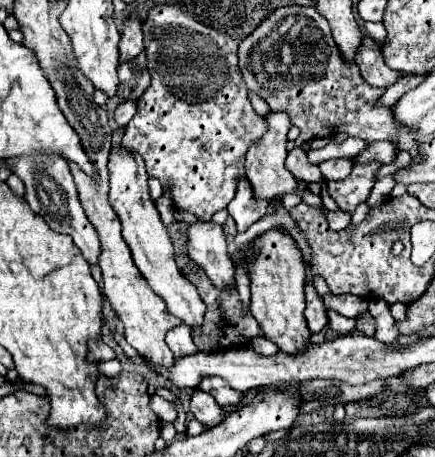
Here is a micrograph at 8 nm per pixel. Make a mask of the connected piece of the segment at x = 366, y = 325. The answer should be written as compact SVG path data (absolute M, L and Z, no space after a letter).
M369 312L363 314L363 316L359 316L357 322L359 322L359 332L363 332L367 336L373 336L373 332L375 332L375 320L371 318Z

